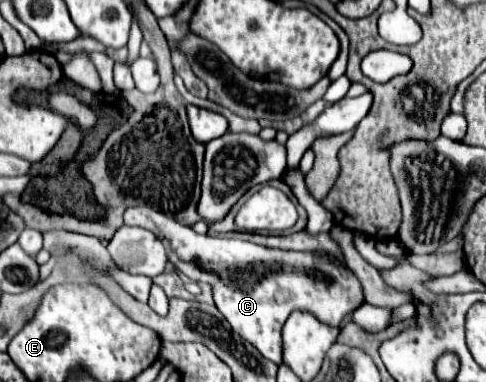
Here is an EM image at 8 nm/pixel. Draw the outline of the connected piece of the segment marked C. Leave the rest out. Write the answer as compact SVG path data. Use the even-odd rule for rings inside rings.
M131 207L125 213L125 225L137 225L153 231L165 245L169 261L193 281L205 281L213 289L217 309L225 315L233 331L261 351L273 363L281 363L283 339L281 329L293 311L307 311L321 323L339 327L347 313L365 303L359 277L325 251L283 251L255 245L241 239L197 235L191 227L181 225L173 217L155 211L151 207ZM253 267L277 267L275 273L259 277L259 283L251 283ZM317 271L317 277L311 273ZM345 271L345 273L343 273Z

